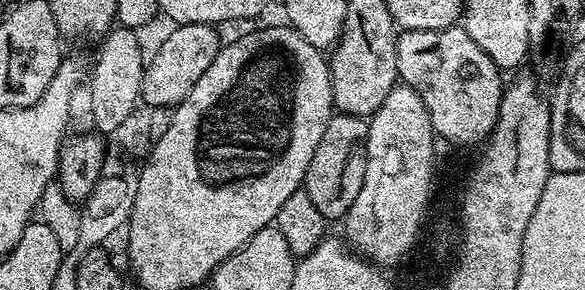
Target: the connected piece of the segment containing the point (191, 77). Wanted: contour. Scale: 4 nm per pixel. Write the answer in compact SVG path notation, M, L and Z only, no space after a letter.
M182 23L171 28L173 31L160 43L156 52L151 52L144 68L140 98L149 108L171 107L182 102L186 93L194 89L198 77L210 69L214 57L218 57L222 38L210 23Z

